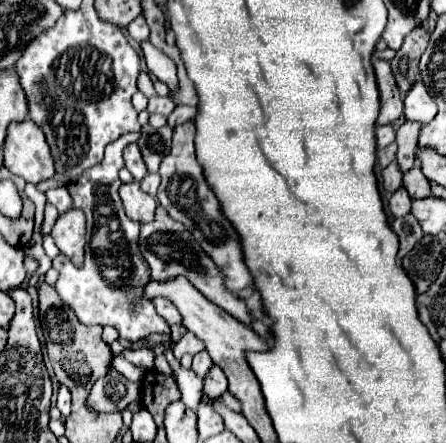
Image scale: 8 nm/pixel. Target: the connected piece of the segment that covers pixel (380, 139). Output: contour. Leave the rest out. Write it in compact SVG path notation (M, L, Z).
M379 126L377 132L375 132L375 138L377 138L377 150L385 148L387 144L391 144L395 140L393 126Z

